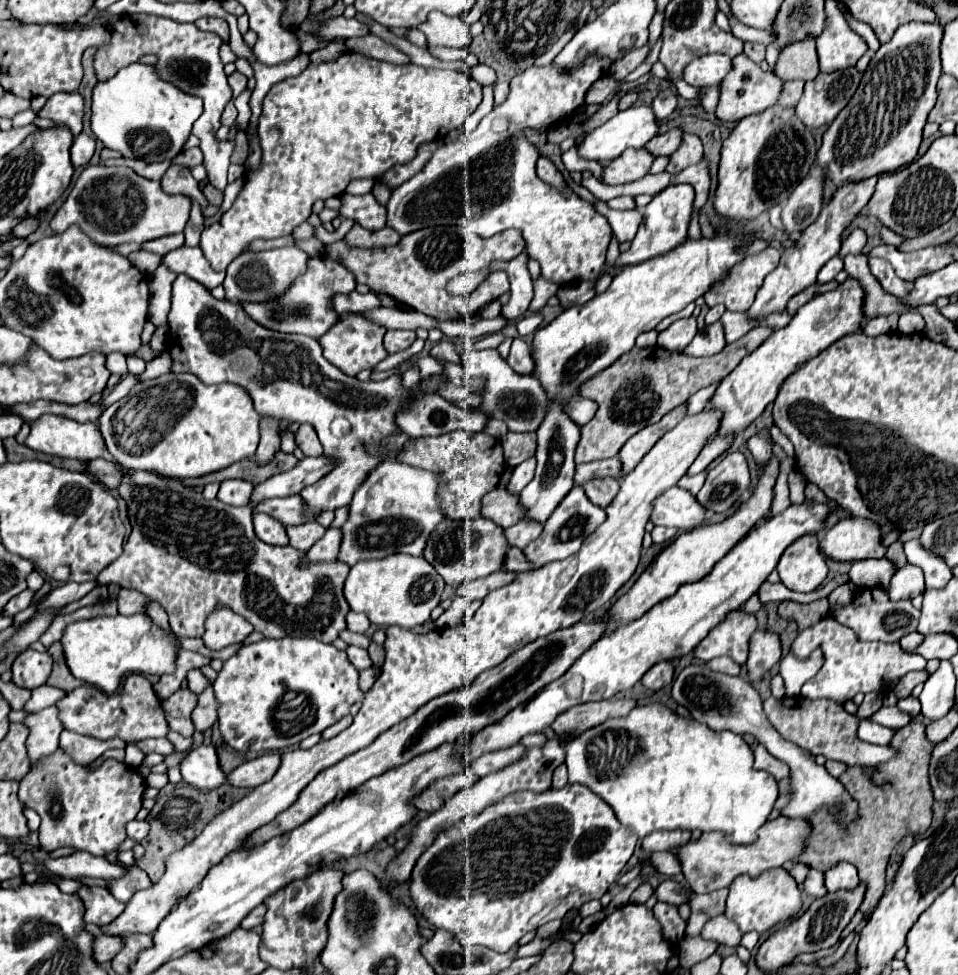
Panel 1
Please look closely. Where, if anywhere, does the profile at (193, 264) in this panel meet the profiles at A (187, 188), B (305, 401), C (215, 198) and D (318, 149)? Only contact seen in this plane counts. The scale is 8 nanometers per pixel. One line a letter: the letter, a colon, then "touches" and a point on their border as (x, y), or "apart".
A: apart
B: touches (195, 280)
C: apart
D: touches (208, 261)

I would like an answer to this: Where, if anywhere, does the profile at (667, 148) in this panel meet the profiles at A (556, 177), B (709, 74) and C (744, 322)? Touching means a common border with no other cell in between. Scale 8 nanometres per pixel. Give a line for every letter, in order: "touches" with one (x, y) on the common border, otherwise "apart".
A: apart
B: apart
C: apart

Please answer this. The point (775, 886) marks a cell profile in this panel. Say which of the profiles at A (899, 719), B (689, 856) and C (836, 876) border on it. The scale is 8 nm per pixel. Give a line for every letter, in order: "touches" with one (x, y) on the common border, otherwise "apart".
A: apart
B: touches (754, 877)
C: apart

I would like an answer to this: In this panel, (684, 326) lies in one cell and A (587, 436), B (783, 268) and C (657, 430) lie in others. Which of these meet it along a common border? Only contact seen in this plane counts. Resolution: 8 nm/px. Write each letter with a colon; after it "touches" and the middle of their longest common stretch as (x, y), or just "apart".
A: touches (668, 349)
B: apart
C: apart

